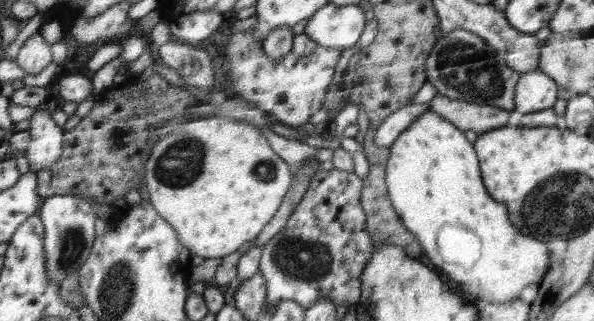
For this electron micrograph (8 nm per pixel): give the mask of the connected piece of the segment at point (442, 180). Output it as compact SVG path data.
M431 110L423 112L391 144L385 182L395 212L403 220L405 228L424 245L427 261L457 283L476 302L486 304L519 300L524 288L541 284L544 275L548 274L551 252L546 241L519 234L509 220L511 211L508 205L493 199L485 188L475 144L469 142L464 131L439 113Z

